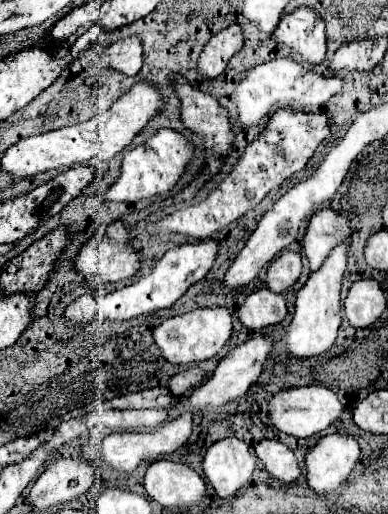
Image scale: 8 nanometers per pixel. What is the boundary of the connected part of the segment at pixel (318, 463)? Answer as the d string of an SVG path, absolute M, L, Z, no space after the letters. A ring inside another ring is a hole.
M327 434L305 456L307 484L317 494L341 488L359 458L359 444L349 434Z

